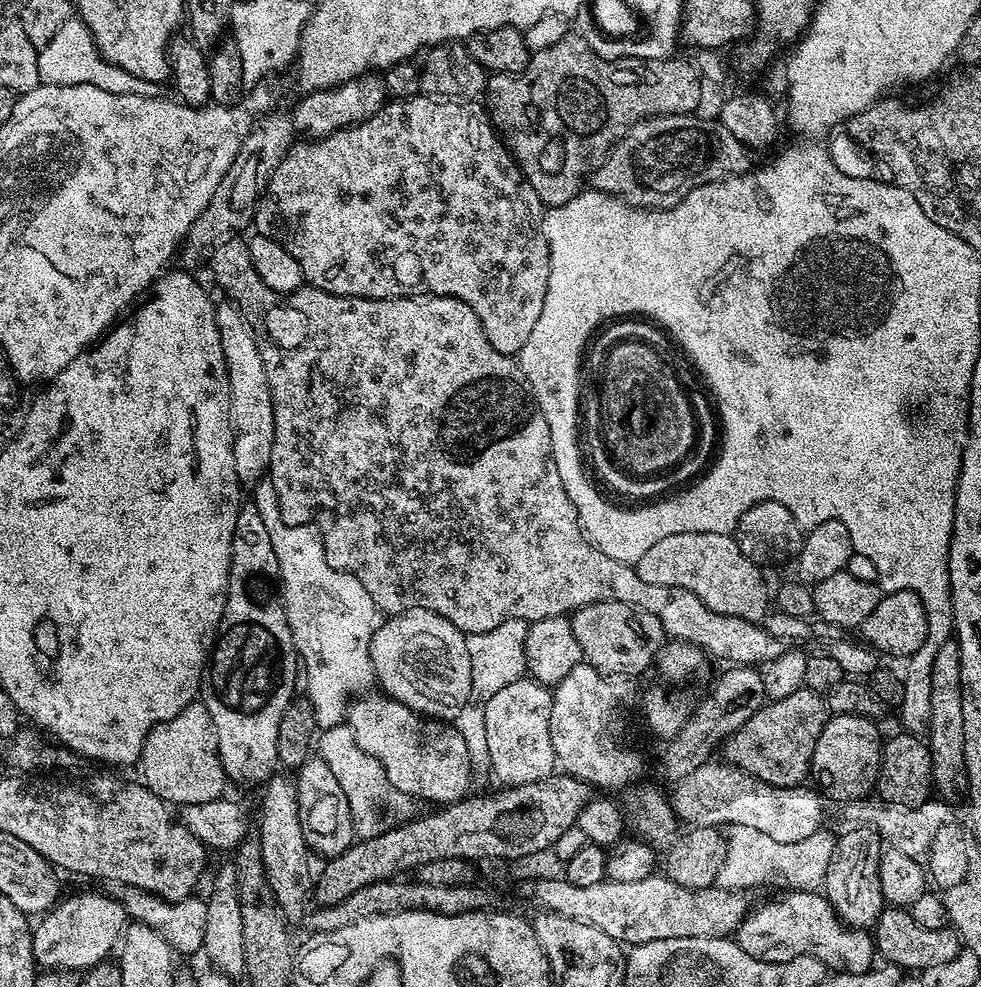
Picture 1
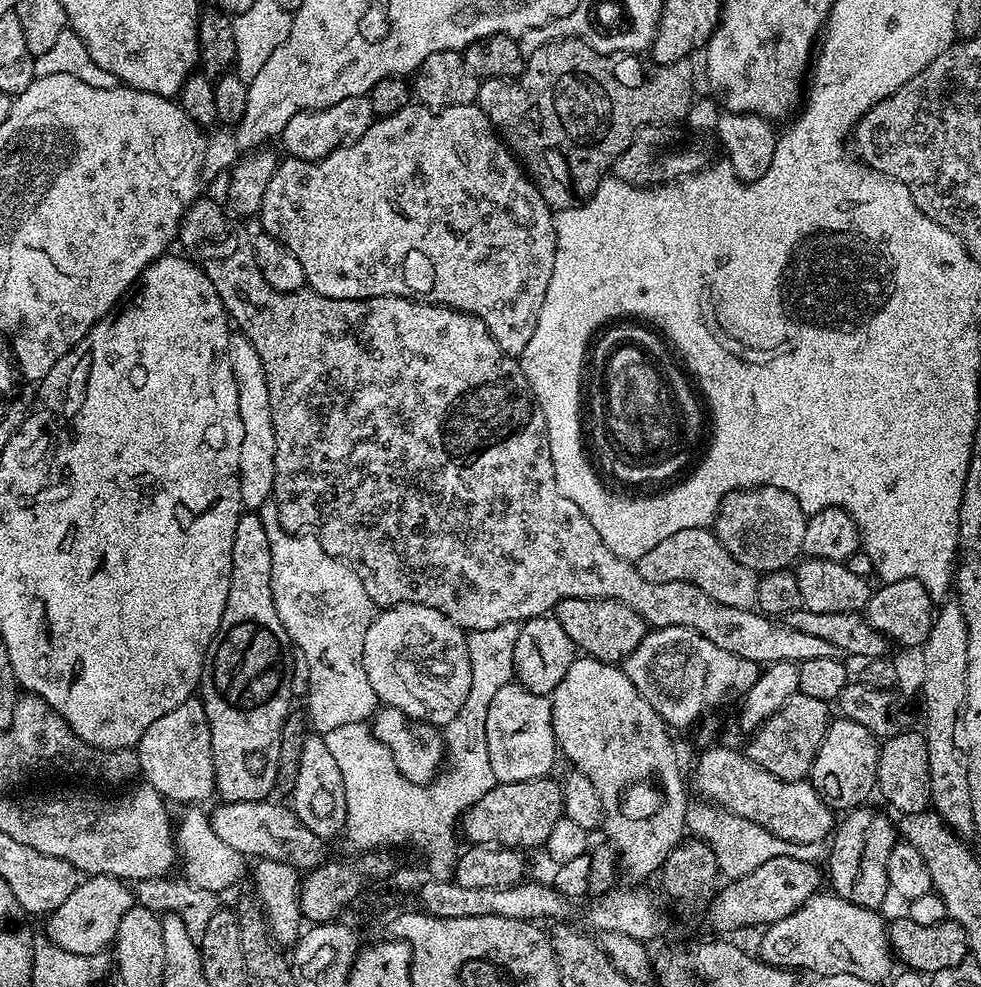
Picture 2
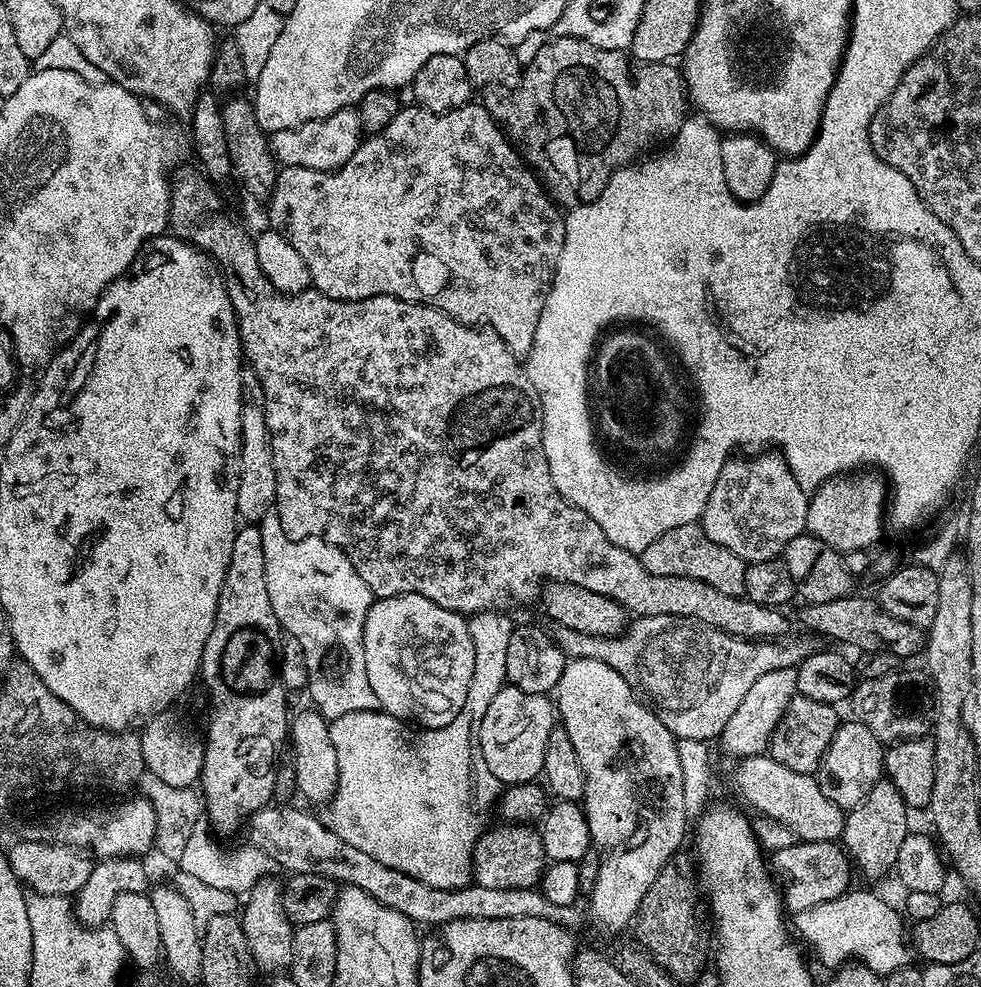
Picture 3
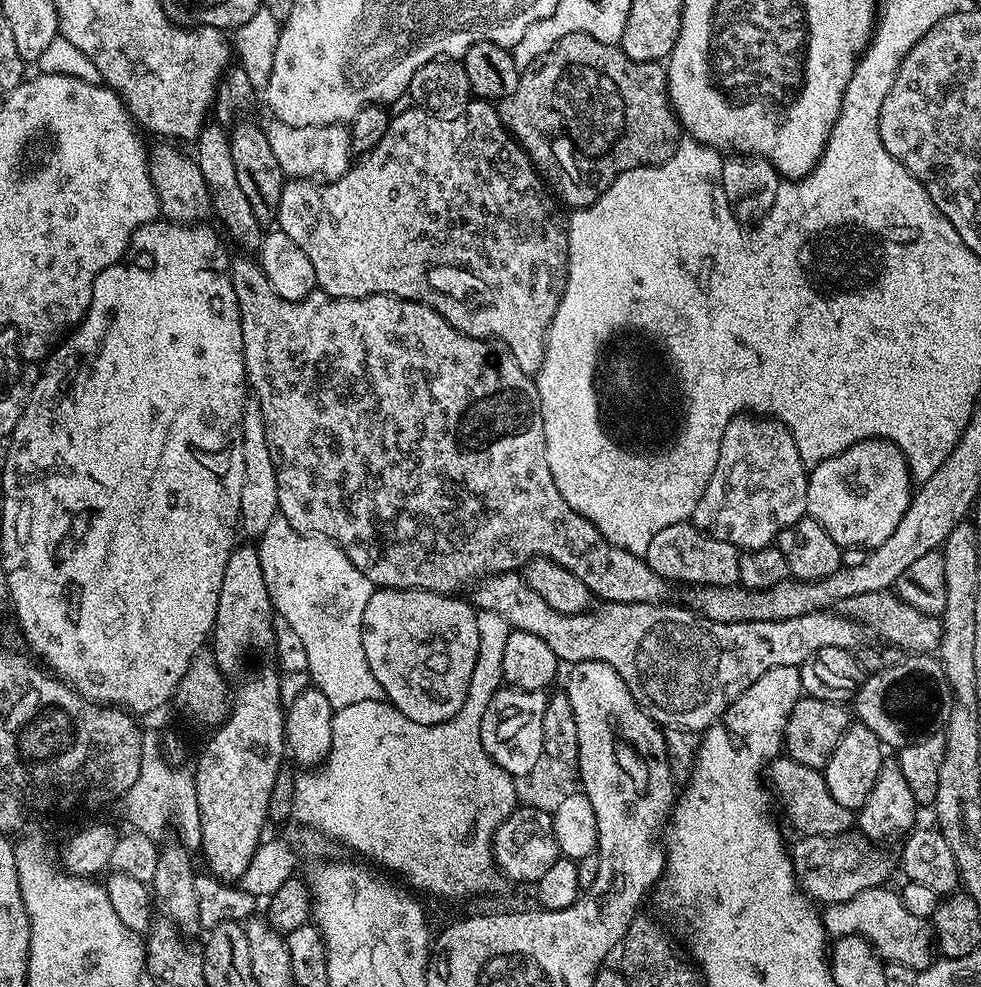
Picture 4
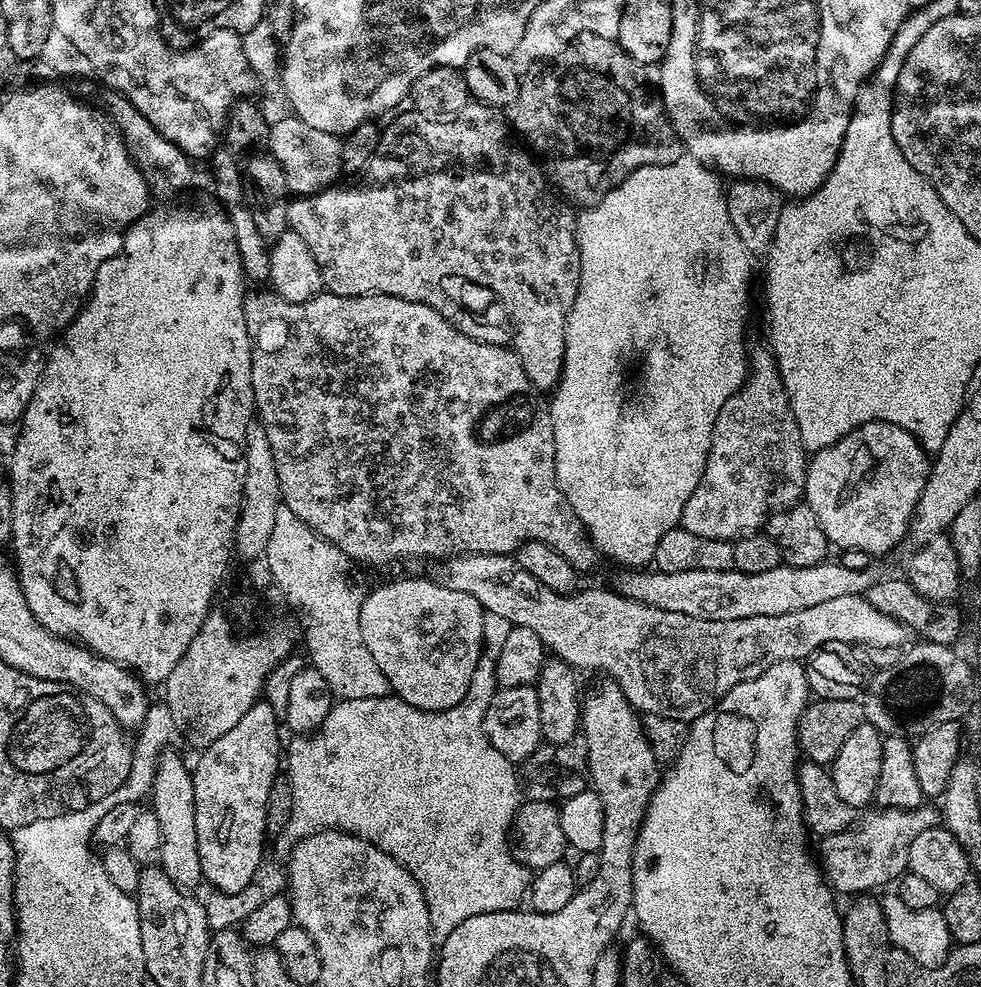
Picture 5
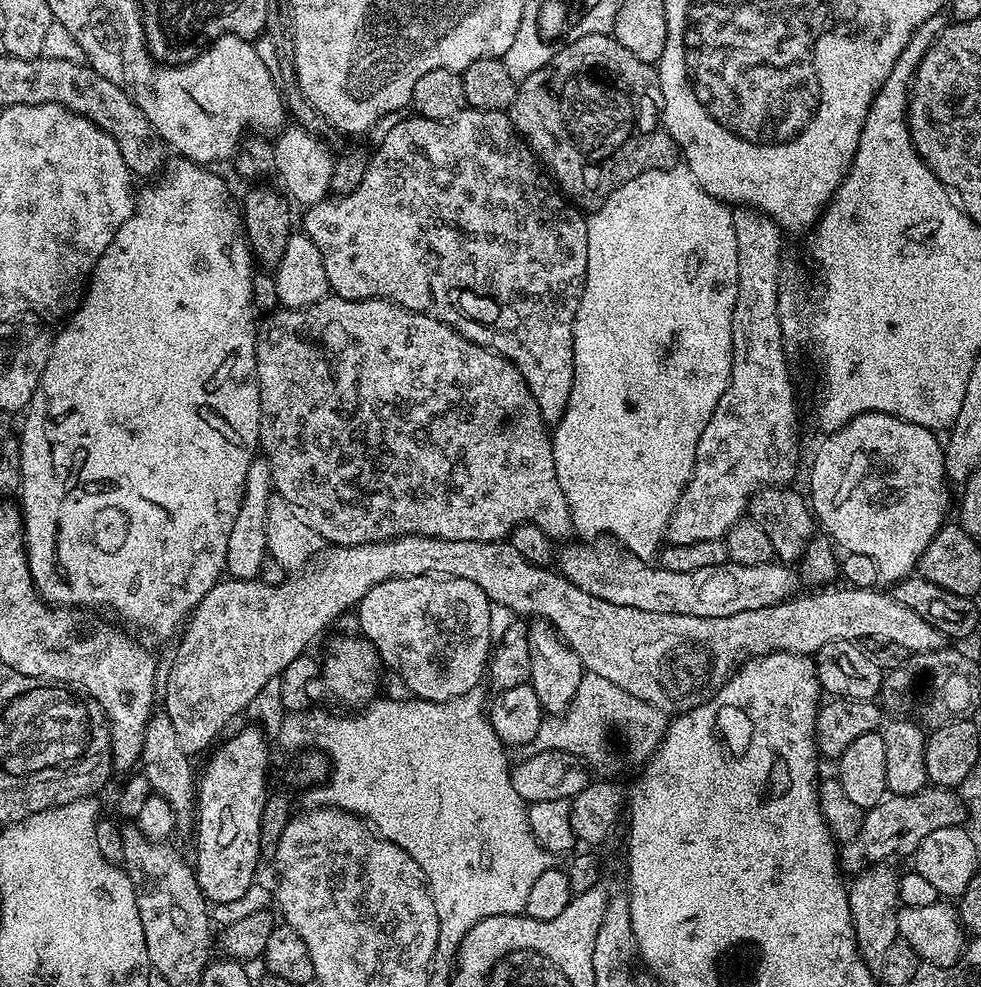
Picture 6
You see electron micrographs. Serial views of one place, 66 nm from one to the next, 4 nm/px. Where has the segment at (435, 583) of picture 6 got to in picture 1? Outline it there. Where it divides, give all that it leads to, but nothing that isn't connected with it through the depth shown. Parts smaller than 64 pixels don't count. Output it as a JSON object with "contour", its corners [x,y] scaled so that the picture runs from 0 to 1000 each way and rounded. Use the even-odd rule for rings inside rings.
{"contour":[[[423,616],[397,623],[377,650],[377,667],[386,696],[391,696],[388,697],[390,704],[418,715],[422,721],[441,727],[457,727],[481,708],[479,659],[475,659],[474,641],[468,640],[445,620]]]}

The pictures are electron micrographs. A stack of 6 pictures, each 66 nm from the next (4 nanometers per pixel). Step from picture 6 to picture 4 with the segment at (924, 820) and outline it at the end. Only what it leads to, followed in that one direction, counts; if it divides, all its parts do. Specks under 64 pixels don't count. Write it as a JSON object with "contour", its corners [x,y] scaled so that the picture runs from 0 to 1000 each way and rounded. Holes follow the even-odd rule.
{"contour":[[[865,841],[863,843],[855,843],[853,847],[815,847],[812,852],[812,855],[810,856],[808,854],[805,859],[805,866],[807,868],[807,880],[809,881],[809,886],[811,887],[811,894],[815,897],[815,903],[819,904],[825,912],[831,914],[833,917],[836,918],[857,916],[858,914],[862,914],[866,910],[871,910],[875,906],[879,906],[879,902],[883,902],[884,900],[896,900],[898,898],[904,897],[906,895],[905,887],[908,886],[909,879],[911,883],[910,868],[908,871],[908,869],[905,868],[899,860],[897,860],[900,858],[894,857],[892,854],[890,854],[890,852],[886,851],[884,847],[876,846],[869,841]]]}

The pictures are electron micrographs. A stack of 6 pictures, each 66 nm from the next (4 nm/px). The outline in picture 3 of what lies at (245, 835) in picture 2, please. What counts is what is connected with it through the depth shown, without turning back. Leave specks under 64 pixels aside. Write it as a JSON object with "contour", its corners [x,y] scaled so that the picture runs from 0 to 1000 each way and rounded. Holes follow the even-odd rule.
{"contour":[[[274,817],[265,819],[260,825],[253,828],[251,832],[251,843],[253,839],[254,847],[252,850],[255,852],[255,855],[259,858],[265,858],[271,866],[280,871],[286,880],[290,881],[291,879],[291,884],[324,886],[325,888],[334,888],[351,898],[368,900],[370,904],[375,904],[393,918],[398,918],[414,926],[420,932],[420,935],[425,938],[431,938],[431,936],[448,938],[458,936],[460,933],[480,931],[480,924],[471,920],[461,923],[465,918],[465,911],[469,911],[471,908],[470,903],[455,903],[439,900],[438,898],[434,898],[434,894],[426,894],[426,890],[418,890],[398,877],[389,877],[389,873],[377,869],[377,865],[373,865],[371,862],[357,857],[357,853],[349,853],[349,849],[345,849],[345,845],[340,845],[327,828],[325,831],[324,828],[317,827],[316,824],[309,823],[306,819],[298,818]]]}

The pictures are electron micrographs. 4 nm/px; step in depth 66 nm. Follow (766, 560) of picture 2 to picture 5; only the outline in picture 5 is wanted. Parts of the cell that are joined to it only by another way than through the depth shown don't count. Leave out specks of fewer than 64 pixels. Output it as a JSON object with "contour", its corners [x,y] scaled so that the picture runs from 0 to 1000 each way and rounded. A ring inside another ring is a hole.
{"contour":[[[782,356],[779,360],[779,373],[762,370],[758,390],[742,404],[736,415],[732,415],[722,467],[707,501],[703,501],[703,509],[699,509],[699,517],[695,517],[693,531],[703,537],[703,541],[712,541],[712,545],[743,549],[759,541],[770,540],[780,534],[785,522],[783,511],[787,517],[798,517],[807,514],[820,503],[823,476],[822,455],[803,406],[803,397],[799,394],[799,382],[790,361]]]}

